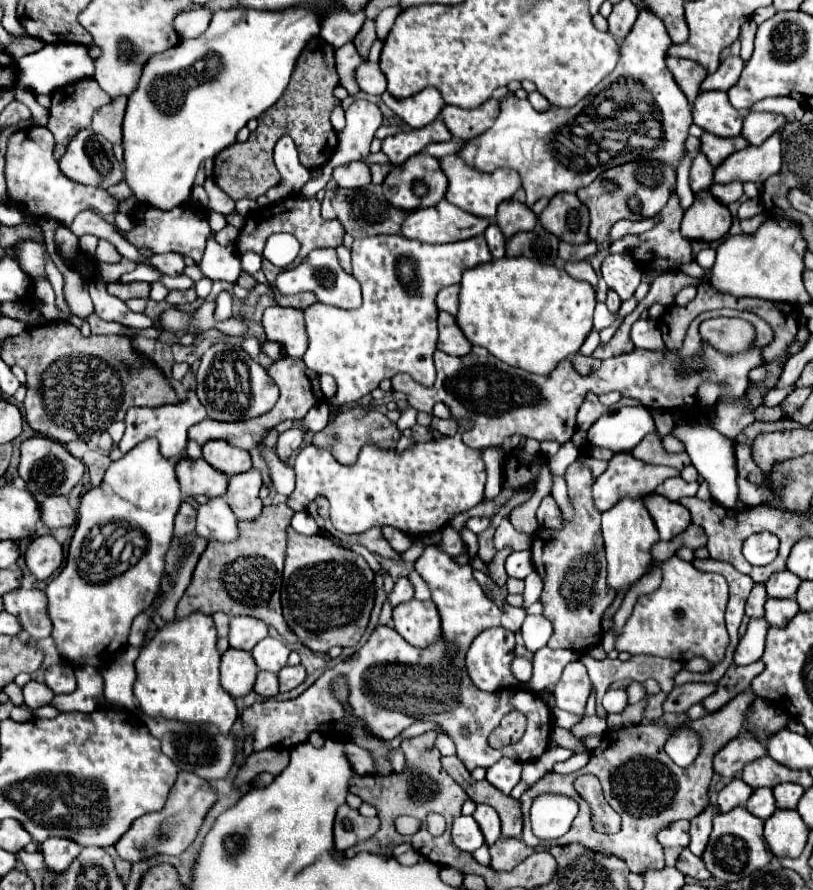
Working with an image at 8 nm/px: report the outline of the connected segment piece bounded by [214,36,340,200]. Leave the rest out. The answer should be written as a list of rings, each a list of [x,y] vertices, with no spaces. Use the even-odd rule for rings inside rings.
[[[314,36],[298,56],[296,68],[292,72],[290,84],[280,96],[280,100],[270,106],[258,118],[258,128],[250,134],[246,142],[236,142],[222,150],[214,158],[214,180],[216,184],[232,198],[252,198],[266,194],[272,186],[280,182],[280,174],[276,172],[272,152],[276,142],[282,136],[290,136],[298,148],[300,164],[306,168],[318,168],[332,158],[336,152],[338,136],[330,124],[330,112],[340,100],[334,96],[334,88],[340,84],[336,64],[334,64],[334,48],[326,44],[320,36]]]

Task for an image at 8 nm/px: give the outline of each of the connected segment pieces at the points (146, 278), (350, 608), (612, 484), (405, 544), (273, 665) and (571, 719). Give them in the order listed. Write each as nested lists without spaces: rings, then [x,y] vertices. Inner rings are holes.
[[[140,264],[134,272],[130,272],[130,274],[122,274],[118,282],[126,284],[132,281],[143,281],[152,284],[154,282],[154,276],[158,276],[158,274],[156,274],[156,272],[152,272],[148,266],[142,266],[142,264]]]
[[[288,528],[282,608],[288,626],[306,648],[326,652],[332,646],[354,646],[368,626],[372,606],[374,572],[360,554],[336,546],[320,534],[304,536]]]
[[[622,452],[622,454],[614,454],[608,460],[608,468],[594,480],[592,484],[592,498],[594,498],[594,506],[600,512],[610,510],[620,498],[624,496],[646,496],[652,494],[654,488],[658,484],[662,484],[666,478],[670,476],[678,476],[680,472],[676,468],[668,468],[668,466],[654,466],[654,464],[646,464],[640,462],[638,458],[634,458],[630,452]]]
[[[384,526],[382,534],[398,554],[406,552],[412,546],[412,538],[408,534],[404,534],[402,530],[394,530],[394,526]]]
[[[264,638],[262,642],[258,642],[254,648],[252,648],[252,656],[258,664],[260,670],[266,670],[266,672],[278,672],[286,666],[286,660],[288,660],[288,654],[290,654],[290,648],[286,642],[278,640],[278,638]]]
[[[552,708],[550,714],[552,714],[554,724],[556,724],[558,728],[564,728],[564,730],[570,730],[570,726],[574,726],[574,724],[580,720],[580,718],[576,718],[574,714],[570,716],[568,712],[564,712],[564,710],[560,710],[560,708]]]

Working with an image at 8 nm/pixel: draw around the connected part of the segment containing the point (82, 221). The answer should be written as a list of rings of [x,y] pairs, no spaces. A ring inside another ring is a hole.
[[[84,210],[84,212],[80,212],[80,214],[74,218],[70,230],[76,232],[76,236],[94,234],[96,238],[108,240],[110,244],[116,246],[116,250],[118,250],[124,258],[128,258],[128,260],[132,260],[132,262],[140,262],[140,260],[142,260],[142,254],[136,250],[136,246],[130,244],[130,242],[118,232],[118,228],[116,228],[114,224],[106,222],[106,220],[104,220],[98,212],[94,212],[94,210]]]

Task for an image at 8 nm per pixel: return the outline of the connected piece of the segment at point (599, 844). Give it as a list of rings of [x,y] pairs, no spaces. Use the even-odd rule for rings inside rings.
[[[738,694],[734,700],[730,700],[726,706],[722,706],[718,712],[696,720],[692,726],[696,726],[696,730],[706,734],[704,746],[700,756],[696,758],[694,766],[678,768],[672,760],[664,760],[664,742],[670,734],[670,730],[658,722],[654,724],[636,724],[632,728],[620,728],[614,732],[604,732],[602,742],[596,750],[592,750],[588,764],[572,774],[556,774],[556,772],[548,772],[544,774],[534,786],[530,786],[522,796],[520,796],[520,804],[522,804],[522,818],[524,818],[524,830],[522,830],[522,842],[530,848],[540,848],[544,842],[540,838],[536,838],[530,830],[530,822],[528,822],[528,810],[532,804],[532,798],[544,794],[544,792],[560,792],[566,794],[570,798],[578,800],[580,812],[576,816],[576,820],[572,822],[572,828],[556,840],[550,840],[550,846],[554,844],[582,844],[584,848],[592,850],[592,852],[600,852],[606,856],[616,856],[622,858],[630,872],[644,872],[648,870],[648,866],[652,868],[662,868],[664,866],[664,852],[660,842],[656,840],[656,834],[676,822],[676,820],[690,820],[696,814],[700,814],[700,810],[704,810],[708,806],[708,786],[714,774],[714,766],[712,760],[716,756],[718,750],[722,750],[732,738],[738,736],[748,706],[754,700],[754,694]],[[660,764],[664,764],[666,768],[660,768]],[[580,774],[596,774],[602,782],[604,788],[604,798],[610,802],[610,806],[622,816],[622,830],[618,834],[598,834],[592,828],[592,820],[590,815],[589,804],[580,797],[574,790],[572,782],[576,780],[576,776]]]

